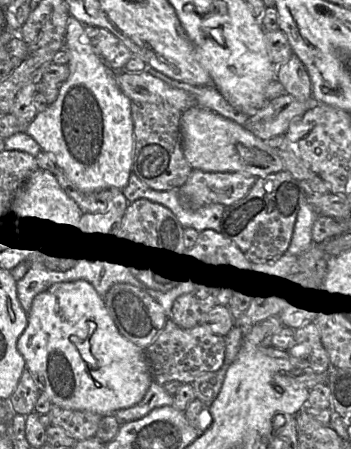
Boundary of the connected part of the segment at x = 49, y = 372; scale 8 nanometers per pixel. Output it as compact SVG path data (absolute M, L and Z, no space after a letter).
M85 280L56 283L34 297L30 312L28 313L27 327L17 341L17 350L24 357L26 368L30 371L41 393L46 394L53 405L64 409L90 411L103 416L114 415L118 410L127 409L139 403L153 381L150 367L145 356L145 350L121 335L103 298L97 293L95 288Z

